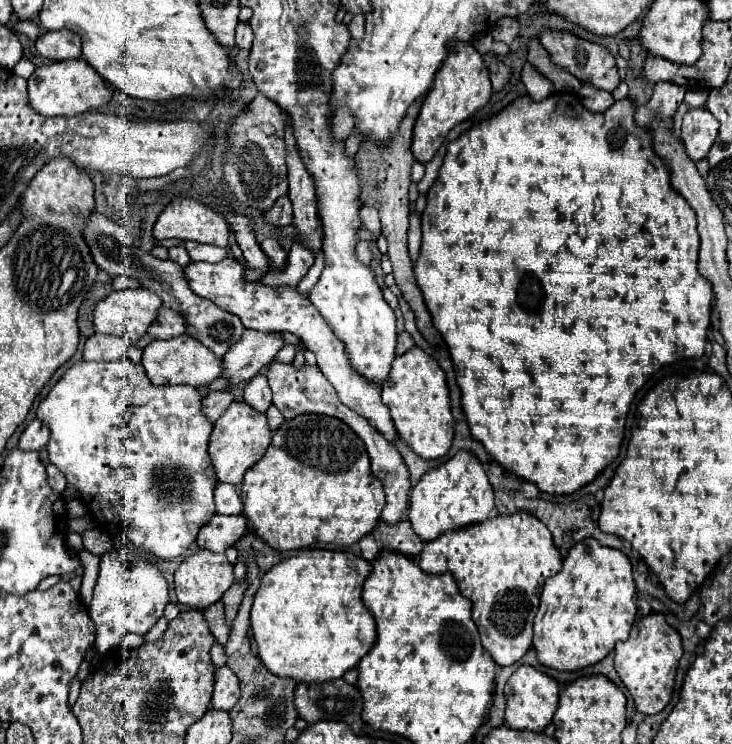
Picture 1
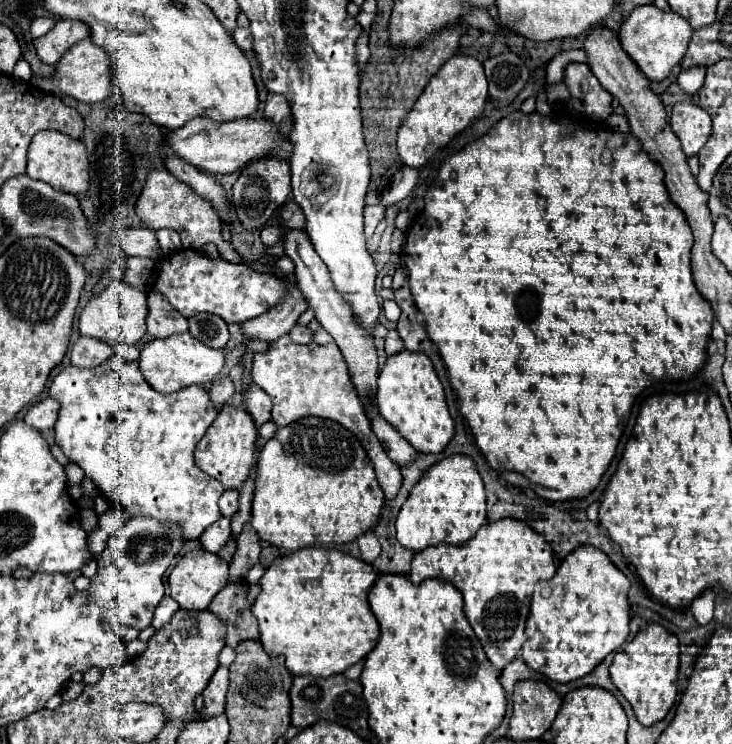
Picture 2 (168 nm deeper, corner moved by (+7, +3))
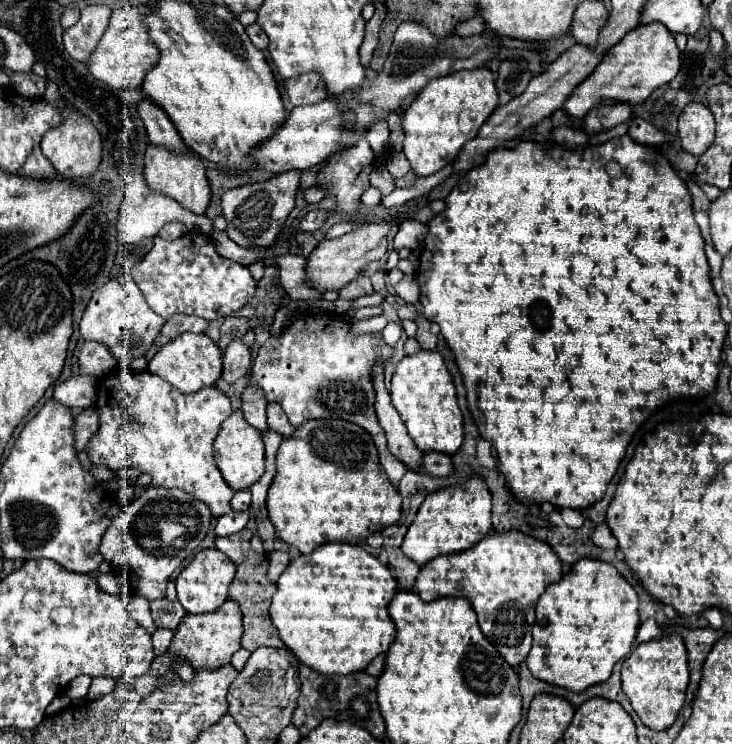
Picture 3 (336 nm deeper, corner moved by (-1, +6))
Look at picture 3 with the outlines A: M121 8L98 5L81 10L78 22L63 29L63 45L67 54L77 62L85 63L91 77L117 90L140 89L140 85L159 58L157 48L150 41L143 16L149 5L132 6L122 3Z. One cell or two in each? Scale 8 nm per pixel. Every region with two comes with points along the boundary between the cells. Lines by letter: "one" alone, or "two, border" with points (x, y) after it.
A: two, border (112, 8), (107, 26), (94, 48), (88, 54), (85, 63)

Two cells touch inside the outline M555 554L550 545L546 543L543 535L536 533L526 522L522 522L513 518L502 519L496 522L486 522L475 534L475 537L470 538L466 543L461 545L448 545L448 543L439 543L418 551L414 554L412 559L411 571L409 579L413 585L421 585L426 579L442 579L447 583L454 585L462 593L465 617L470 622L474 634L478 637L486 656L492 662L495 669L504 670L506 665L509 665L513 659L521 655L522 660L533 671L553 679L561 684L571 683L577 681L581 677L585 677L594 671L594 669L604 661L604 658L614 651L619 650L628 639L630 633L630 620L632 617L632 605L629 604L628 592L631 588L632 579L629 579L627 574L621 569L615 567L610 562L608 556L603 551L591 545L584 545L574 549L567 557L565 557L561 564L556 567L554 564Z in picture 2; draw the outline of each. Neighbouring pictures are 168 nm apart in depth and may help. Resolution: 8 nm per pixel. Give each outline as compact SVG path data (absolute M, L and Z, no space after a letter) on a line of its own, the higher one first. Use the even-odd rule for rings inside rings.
M513 518L486 522L466 543L439 543L418 551L412 559L409 579L421 585L426 579L442 579L462 593L465 617L495 669L504 670L521 654L533 589L539 581L554 577L555 554L543 535L526 522Z
M591 545L574 549L561 561L554 577L534 586L522 660L533 671L561 684L590 674L628 639L632 605L627 596L631 582L600 549Z

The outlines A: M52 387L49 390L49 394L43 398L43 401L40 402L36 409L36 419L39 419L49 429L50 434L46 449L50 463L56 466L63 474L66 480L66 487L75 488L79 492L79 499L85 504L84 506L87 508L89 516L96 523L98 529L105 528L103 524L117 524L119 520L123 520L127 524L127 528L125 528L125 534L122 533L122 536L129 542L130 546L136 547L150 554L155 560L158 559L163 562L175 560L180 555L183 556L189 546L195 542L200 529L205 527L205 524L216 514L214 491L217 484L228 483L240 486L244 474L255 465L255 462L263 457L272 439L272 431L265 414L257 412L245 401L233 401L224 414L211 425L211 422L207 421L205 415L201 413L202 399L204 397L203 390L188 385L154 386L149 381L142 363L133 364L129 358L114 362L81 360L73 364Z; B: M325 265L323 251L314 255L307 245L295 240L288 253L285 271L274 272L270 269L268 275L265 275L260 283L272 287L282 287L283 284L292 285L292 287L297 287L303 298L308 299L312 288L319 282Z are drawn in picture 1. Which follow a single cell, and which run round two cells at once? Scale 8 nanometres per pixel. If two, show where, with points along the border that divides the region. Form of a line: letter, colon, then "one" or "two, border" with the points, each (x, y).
A: two, border (212, 425), (207, 442), (207, 453), (218, 482)
B: two, border (316, 255), (312, 265), (296, 286)

